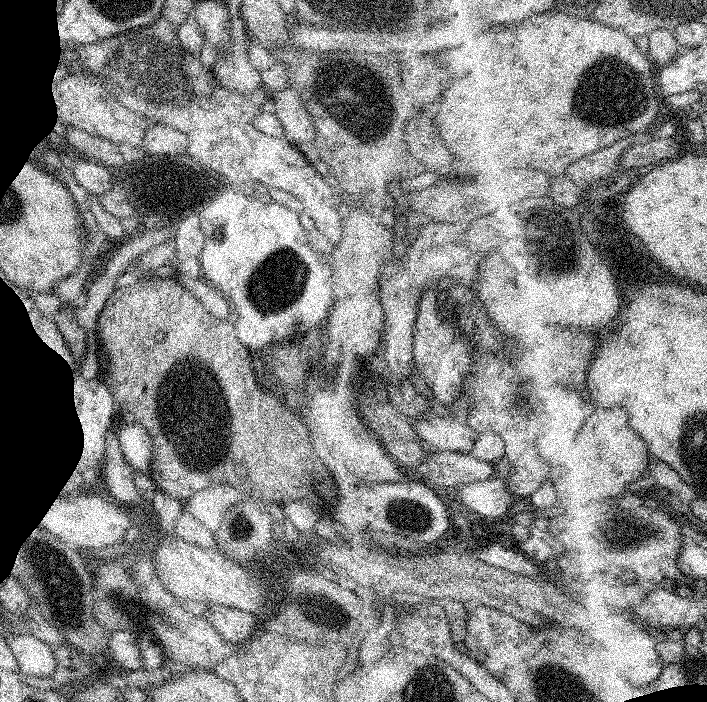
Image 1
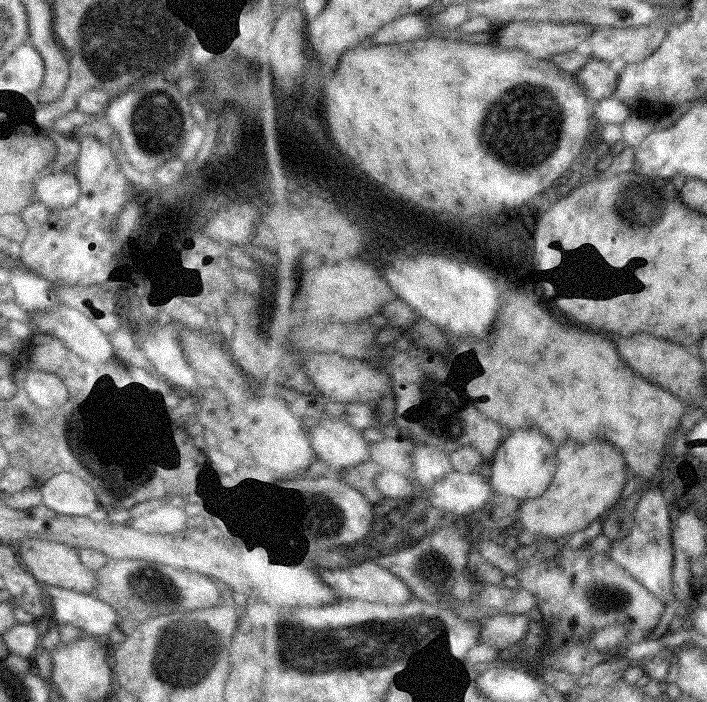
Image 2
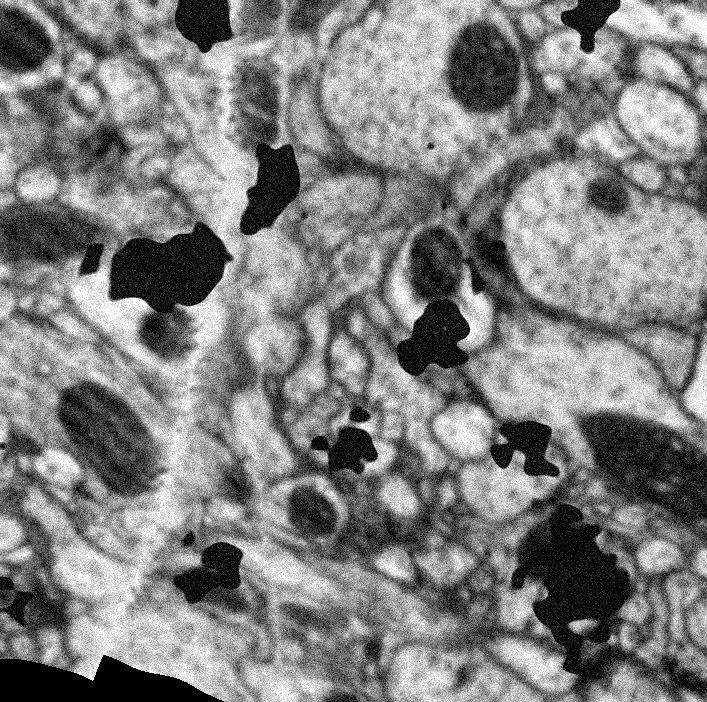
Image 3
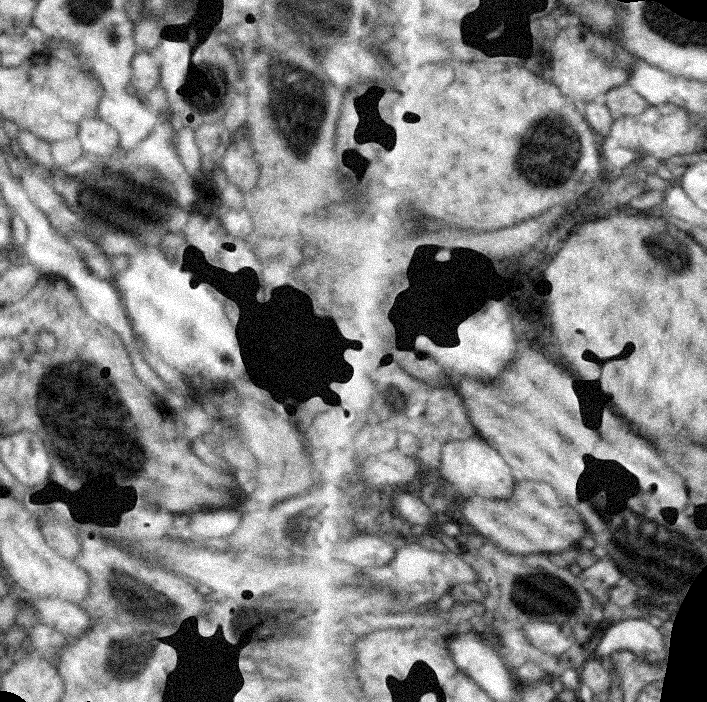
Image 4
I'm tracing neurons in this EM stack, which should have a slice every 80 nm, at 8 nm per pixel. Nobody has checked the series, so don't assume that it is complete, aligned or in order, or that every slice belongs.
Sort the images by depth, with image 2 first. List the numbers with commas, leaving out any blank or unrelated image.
2, 4, 3, 1

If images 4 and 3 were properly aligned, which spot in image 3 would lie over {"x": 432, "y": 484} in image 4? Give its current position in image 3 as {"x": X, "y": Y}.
{"x": 430, "y": 467}

